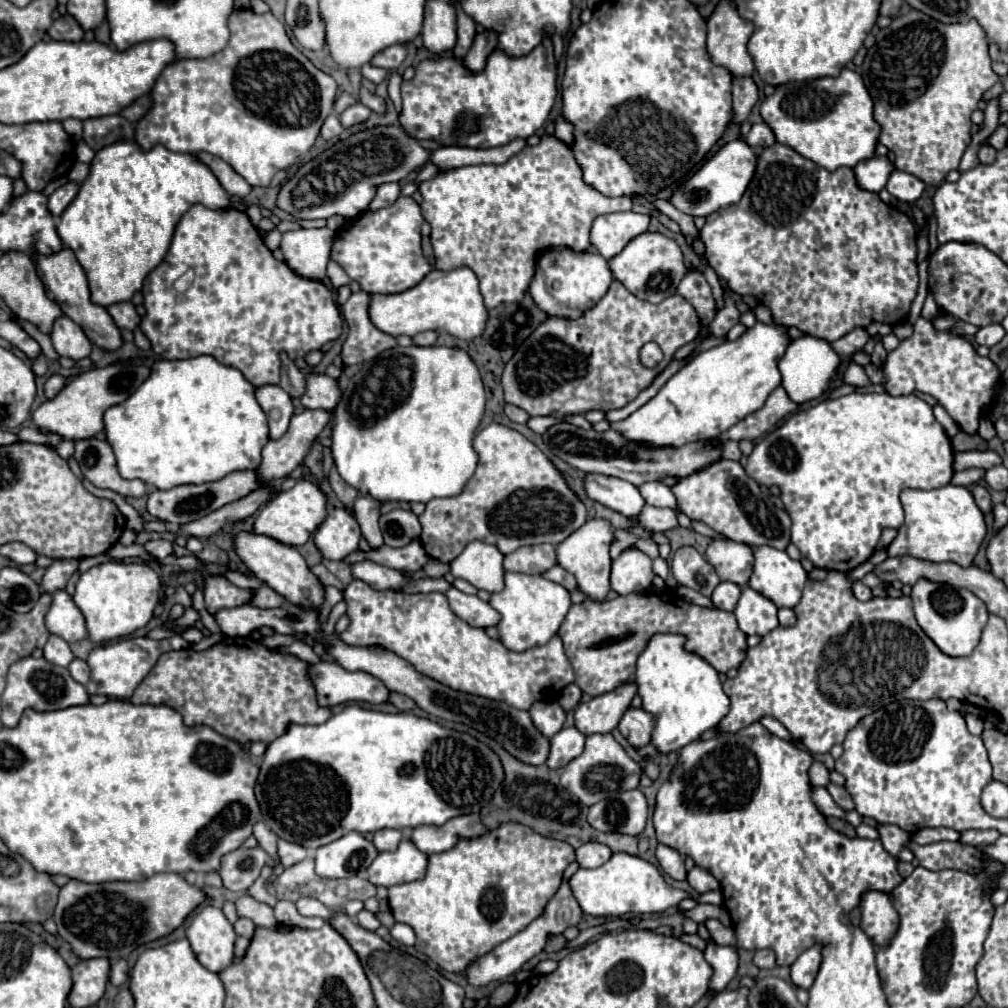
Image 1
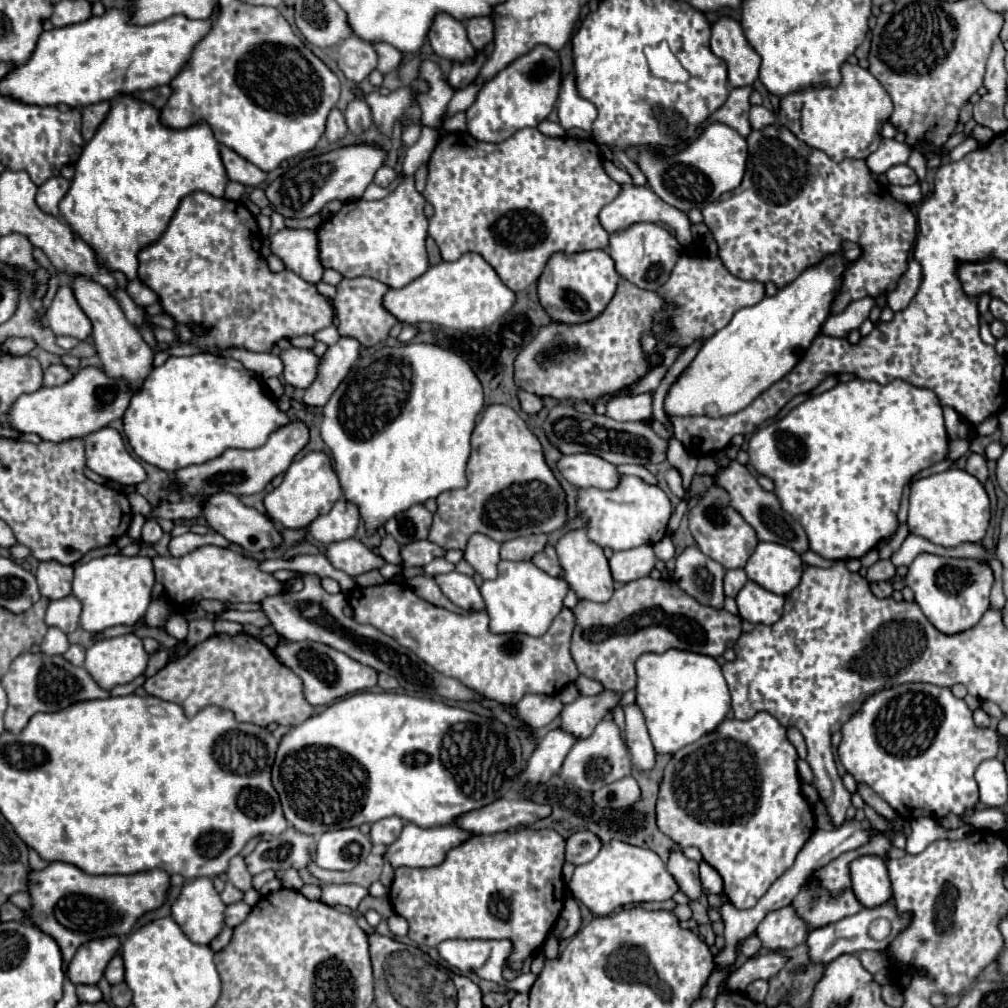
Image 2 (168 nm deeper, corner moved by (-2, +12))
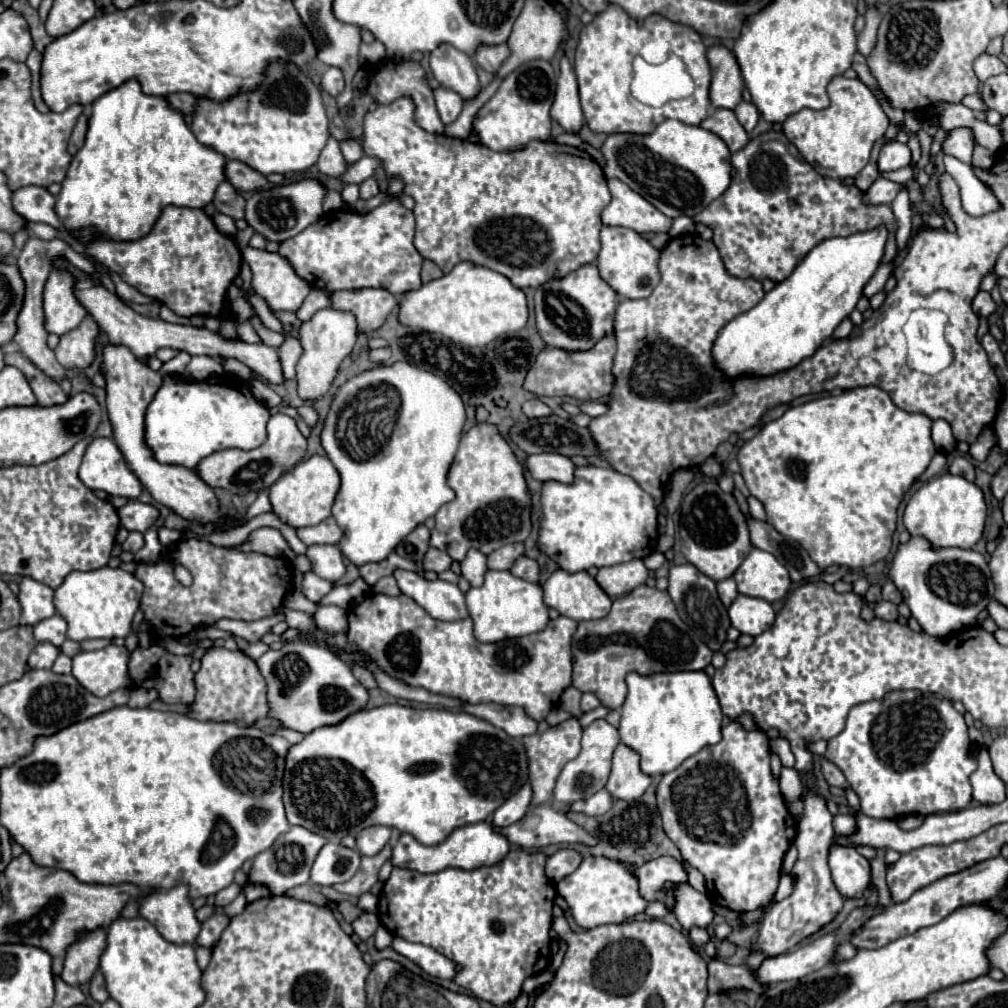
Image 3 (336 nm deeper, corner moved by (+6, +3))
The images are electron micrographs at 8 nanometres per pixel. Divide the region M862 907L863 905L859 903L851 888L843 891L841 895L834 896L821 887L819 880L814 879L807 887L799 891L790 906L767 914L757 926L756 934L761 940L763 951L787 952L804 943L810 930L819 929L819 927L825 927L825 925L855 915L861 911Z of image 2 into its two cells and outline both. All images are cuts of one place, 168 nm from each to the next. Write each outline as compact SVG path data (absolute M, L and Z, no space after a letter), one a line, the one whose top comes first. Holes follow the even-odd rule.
M816 879L799 891L791 905L795 913L807 923L809 930L841 921L859 913L863 907L851 888L843 891L841 895L834 896L824 890Z
M792 905L771 911L757 926L756 934L763 951L787 952L801 945L809 935L809 927Z

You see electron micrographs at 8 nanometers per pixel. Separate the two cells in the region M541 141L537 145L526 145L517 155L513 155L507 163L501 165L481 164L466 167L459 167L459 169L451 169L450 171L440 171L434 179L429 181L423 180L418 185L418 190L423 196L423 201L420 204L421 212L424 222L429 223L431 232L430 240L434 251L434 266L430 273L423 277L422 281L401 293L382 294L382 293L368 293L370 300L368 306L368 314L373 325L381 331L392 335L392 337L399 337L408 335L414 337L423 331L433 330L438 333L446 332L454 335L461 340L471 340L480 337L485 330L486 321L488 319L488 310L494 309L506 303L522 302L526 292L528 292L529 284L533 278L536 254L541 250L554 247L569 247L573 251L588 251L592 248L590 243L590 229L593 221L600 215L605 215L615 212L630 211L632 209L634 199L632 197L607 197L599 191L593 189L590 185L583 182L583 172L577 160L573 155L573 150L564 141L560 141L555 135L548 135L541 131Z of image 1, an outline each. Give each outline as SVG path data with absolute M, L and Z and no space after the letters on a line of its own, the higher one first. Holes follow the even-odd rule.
M541 131L537 145L526 145L507 163L481 164L450 171L440 171L434 179L423 180L418 190L423 196L420 204L424 222L429 223L434 251L434 268L451 271L469 267L477 276L483 302L488 310L506 303L522 302L533 278L536 254L554 247L569 247L573 251L588 251L590 229L600 215L630 211L632 197L607 197L583 182L583 172L573 150L555 135Z
M469 267L451 271L432 268L422 281L401 293L368 293L368 314L373 325L381 331L399 337L414 337L423 331L446 332L461 340L480 337L485 330L488 309L483 302L477 276Z

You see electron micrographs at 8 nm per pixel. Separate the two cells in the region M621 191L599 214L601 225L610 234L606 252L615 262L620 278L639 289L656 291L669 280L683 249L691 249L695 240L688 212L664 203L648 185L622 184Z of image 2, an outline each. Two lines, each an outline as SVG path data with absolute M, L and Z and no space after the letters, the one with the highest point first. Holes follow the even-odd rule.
M622 184L620 186L621 191L619 195L611 203L605 205L599 214L601 225L609 234L627 229L633 223L650 222L665 225L665 227L669 228L683 249L691 249L693 247L691 243L695 245L691 232L692 223L689 220L688 212L676 209L669 203L664 203L663 199L659 198L648 185Z
M650 222L633 223L627 229L610 234L608 255L615 262L615 270L620 278L627 279L639 289L656 291L669 280L675 264L683 252L682 245L665 225Z

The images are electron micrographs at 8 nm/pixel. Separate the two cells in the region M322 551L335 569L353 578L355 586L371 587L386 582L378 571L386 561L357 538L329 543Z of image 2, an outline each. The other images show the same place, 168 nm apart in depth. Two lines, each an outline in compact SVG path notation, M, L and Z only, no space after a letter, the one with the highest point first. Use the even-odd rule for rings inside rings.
M357 538L329 543L322 551L335 569L347 573L351 578L373 569L379 570L386 564L383 557L368 549Z
M373 569L367 571L367 573L361 573L361 575L354 575L353 581L355 582L355 586L371 587L383 584L386 582L386 579L382 577L378 569Z

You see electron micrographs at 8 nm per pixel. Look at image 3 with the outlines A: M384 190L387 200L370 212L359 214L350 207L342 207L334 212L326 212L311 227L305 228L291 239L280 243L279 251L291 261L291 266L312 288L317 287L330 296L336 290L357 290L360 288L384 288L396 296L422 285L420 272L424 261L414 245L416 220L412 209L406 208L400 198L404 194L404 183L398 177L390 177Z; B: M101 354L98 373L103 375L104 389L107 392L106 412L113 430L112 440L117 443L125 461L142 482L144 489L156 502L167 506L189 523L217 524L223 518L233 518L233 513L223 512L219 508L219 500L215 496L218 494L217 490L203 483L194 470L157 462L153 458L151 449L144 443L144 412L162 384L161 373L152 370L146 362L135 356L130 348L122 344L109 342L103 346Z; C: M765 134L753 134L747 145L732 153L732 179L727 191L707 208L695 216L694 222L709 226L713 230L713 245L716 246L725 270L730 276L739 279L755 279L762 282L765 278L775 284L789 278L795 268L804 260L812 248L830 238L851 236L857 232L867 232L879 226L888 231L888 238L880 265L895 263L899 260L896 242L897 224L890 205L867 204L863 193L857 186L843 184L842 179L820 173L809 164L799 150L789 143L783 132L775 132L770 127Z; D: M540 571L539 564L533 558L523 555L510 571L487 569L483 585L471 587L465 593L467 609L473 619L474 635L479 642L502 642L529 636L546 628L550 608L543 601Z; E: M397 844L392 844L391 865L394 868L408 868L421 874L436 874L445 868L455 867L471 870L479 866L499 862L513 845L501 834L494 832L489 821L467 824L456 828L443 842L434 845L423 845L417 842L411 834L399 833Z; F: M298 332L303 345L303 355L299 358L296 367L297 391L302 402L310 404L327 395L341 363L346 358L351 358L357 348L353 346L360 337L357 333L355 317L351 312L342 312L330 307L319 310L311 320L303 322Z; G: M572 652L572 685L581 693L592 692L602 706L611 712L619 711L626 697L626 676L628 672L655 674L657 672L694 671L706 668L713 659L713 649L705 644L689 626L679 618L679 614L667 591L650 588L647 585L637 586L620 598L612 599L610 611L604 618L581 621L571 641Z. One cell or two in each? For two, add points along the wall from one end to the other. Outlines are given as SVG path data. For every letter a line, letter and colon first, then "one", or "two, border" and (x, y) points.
A: one
B: one
C: one
D: two, border (510, 570), (519, 577), (539, 583)
E: one
F: one
G: one

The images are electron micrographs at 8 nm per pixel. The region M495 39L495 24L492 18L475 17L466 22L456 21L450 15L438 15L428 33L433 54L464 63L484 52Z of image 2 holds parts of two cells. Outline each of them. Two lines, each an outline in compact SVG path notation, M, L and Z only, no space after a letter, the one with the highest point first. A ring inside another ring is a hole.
M447 14L435 18L428 33L428 41L433 54L451 62L464 63L478 53L468 39L464 22L456 21Z
M475 17L464 22L468 39L477 52L484 52L485 47L495 39L495 24L492 18Z

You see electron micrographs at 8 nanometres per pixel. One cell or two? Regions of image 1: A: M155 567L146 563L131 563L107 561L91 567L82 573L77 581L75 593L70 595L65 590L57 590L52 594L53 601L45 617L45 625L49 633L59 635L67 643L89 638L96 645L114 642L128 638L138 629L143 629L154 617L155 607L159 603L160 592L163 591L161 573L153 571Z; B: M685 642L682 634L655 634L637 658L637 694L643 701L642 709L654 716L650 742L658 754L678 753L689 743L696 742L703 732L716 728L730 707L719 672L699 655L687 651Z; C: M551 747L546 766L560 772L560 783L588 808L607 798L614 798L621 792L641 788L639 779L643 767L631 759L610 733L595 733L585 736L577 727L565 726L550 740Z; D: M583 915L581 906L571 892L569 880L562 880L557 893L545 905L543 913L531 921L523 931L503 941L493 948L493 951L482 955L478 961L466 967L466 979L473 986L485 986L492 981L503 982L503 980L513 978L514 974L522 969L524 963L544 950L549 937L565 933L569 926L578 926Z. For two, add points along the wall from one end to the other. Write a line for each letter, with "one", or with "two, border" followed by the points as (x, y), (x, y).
A: two, border (72, 595), (71, 598), (74, 604), (84, 617), (88, 637)
B: one
C: two, border (587, 736), (584, 741), (584, 749), (561, 769)
D: one

